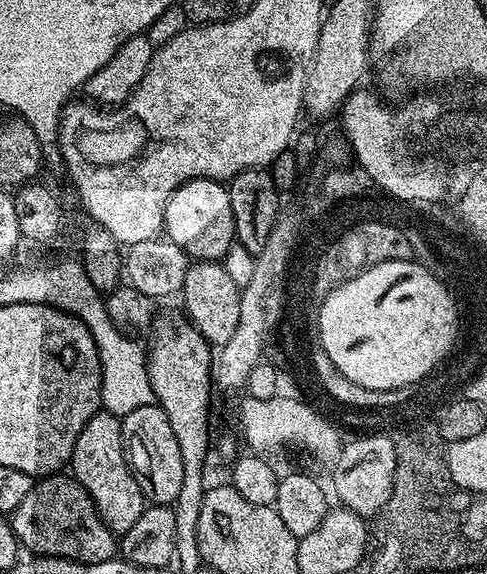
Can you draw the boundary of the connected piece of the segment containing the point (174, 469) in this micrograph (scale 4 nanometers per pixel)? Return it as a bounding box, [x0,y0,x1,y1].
[121,404,183,506]

